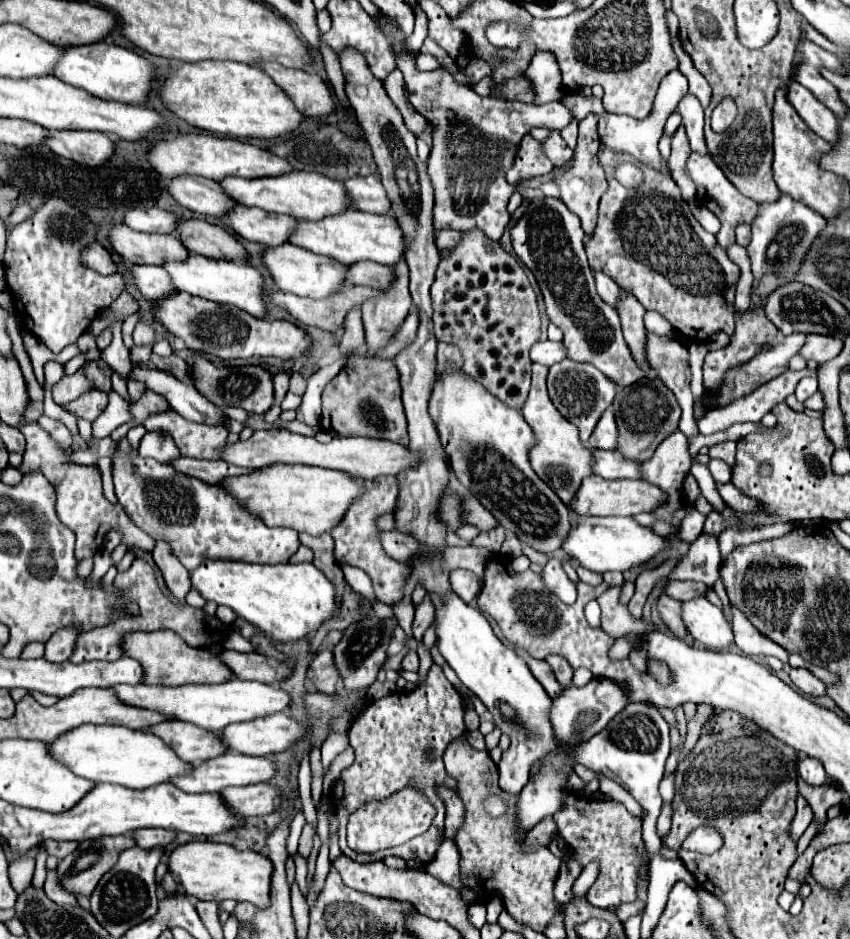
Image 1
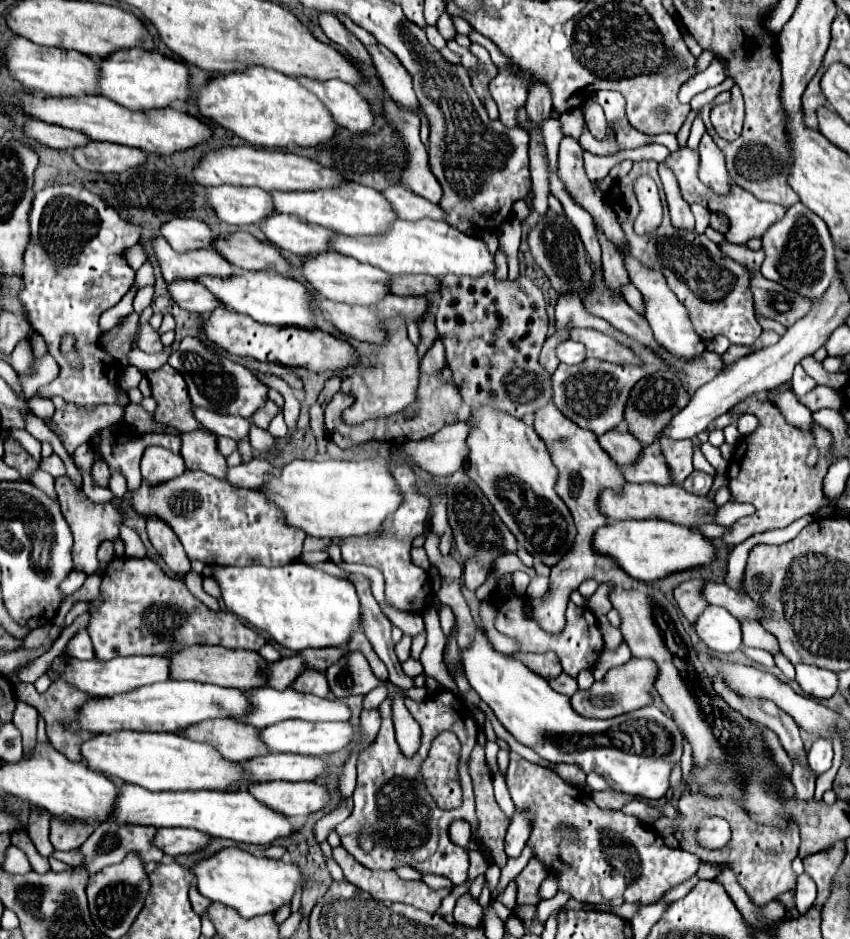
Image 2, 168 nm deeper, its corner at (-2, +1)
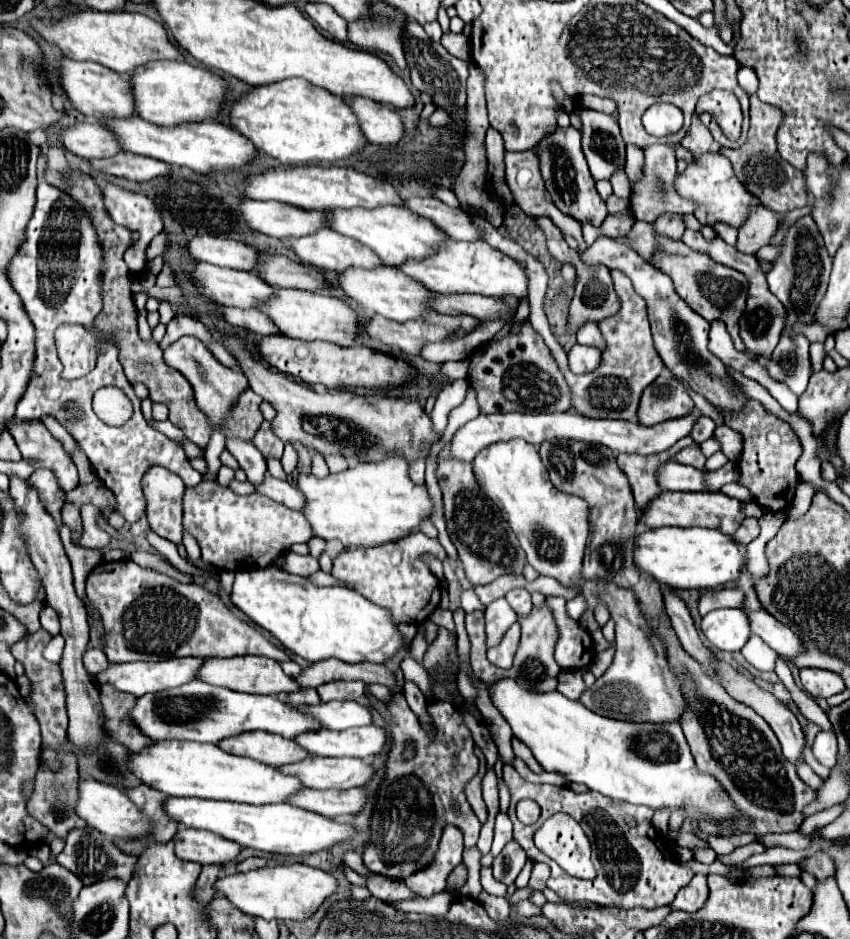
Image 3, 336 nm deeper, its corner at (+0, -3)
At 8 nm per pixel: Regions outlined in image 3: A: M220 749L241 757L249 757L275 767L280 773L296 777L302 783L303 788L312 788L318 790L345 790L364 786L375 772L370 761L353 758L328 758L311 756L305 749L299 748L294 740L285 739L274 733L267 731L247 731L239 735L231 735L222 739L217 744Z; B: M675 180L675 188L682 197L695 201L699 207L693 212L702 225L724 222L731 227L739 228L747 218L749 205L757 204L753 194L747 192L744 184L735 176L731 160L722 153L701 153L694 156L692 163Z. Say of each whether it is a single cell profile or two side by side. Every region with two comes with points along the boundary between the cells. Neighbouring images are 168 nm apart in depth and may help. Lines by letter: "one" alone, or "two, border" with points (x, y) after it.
A: two, border (311, 756), (293, 762), (275, 767)
B: one

